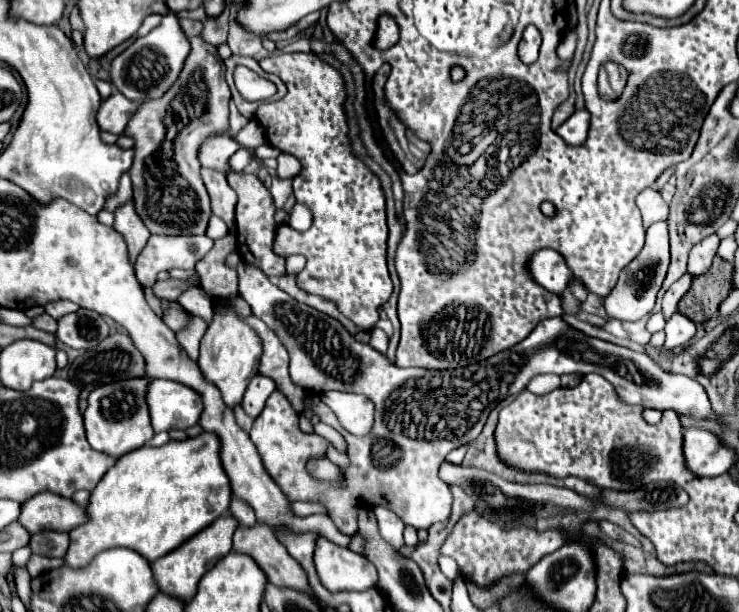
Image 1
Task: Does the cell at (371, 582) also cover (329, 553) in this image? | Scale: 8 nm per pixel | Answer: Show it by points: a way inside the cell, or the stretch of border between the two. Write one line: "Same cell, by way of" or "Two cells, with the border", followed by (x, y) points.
Same cell, by way of (332, 560)

